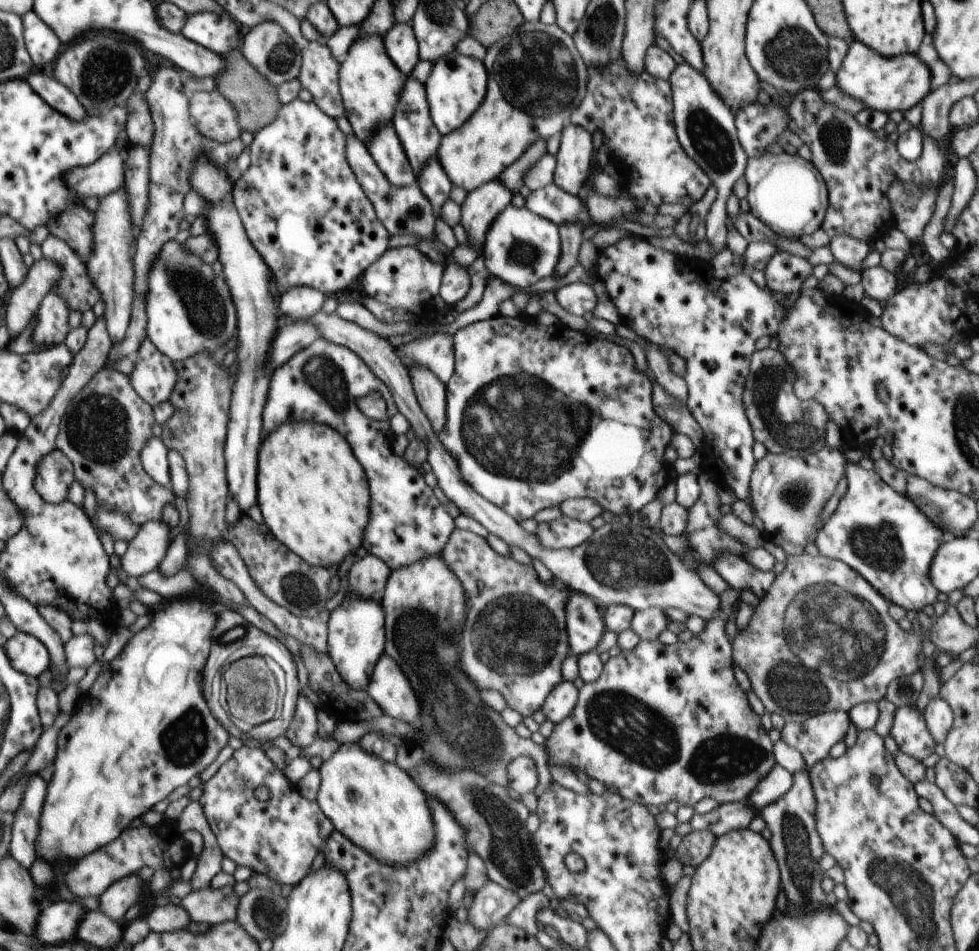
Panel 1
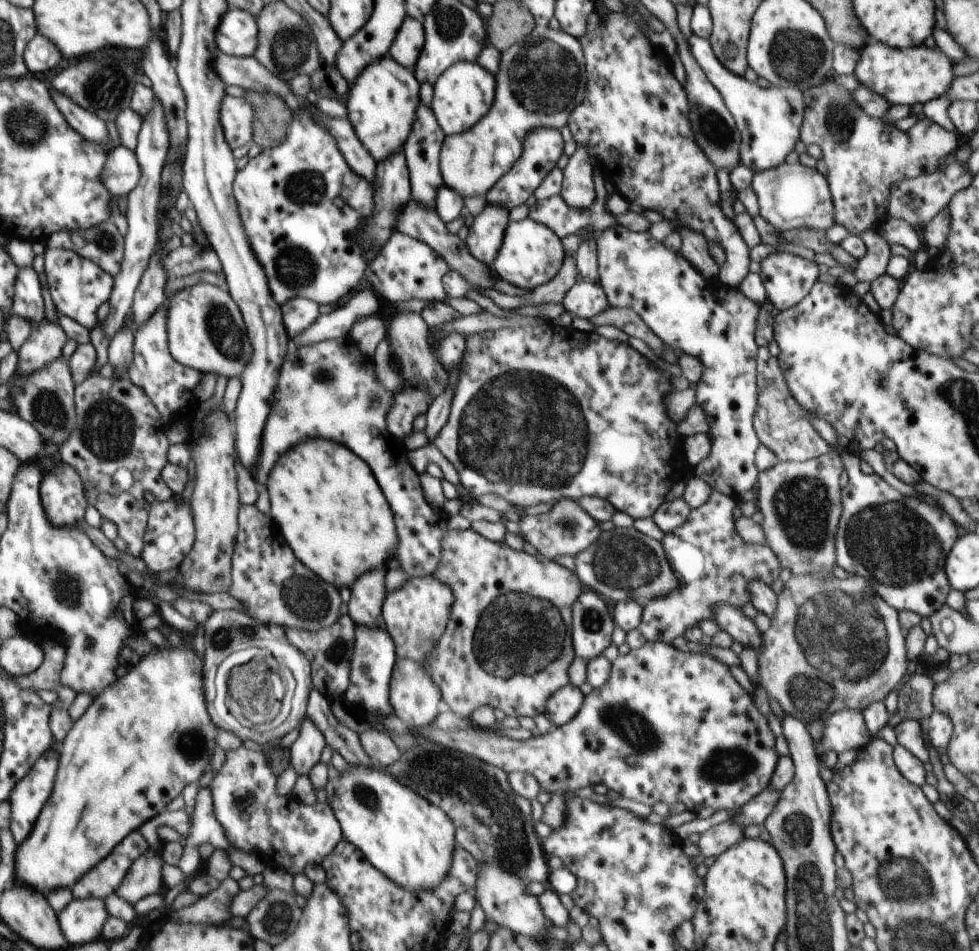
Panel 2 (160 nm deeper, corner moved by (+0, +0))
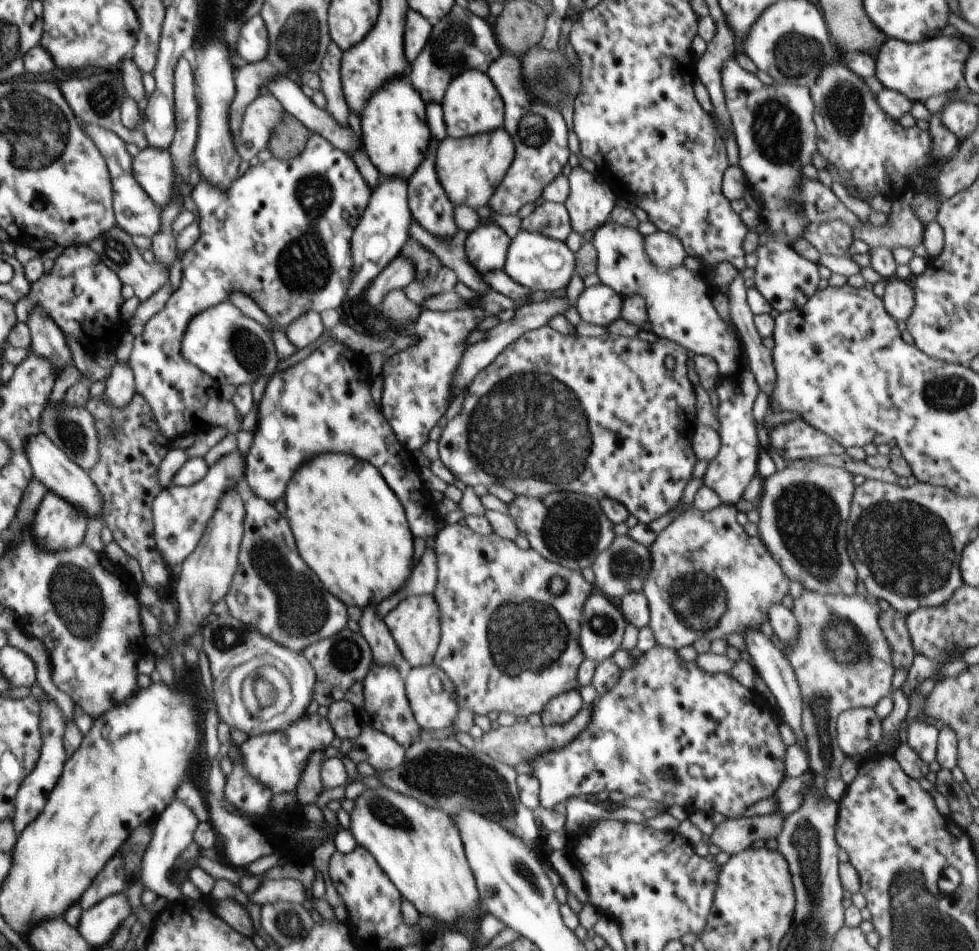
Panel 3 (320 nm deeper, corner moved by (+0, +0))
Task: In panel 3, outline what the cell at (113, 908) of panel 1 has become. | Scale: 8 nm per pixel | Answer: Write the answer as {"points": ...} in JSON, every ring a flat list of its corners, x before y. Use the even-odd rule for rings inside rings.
{"points":[[179,799,174,801,157,821,158,824,157,828,154,829,153,840,149,842,149,848,146,849,144,857,142,857,141,873,138,881,142,882,145,888,153,890,158,897,167,898,168,902,172,903,176,899,181,899,182,893,178,884,172,882,170,869,174,868,174,863,182,854,186,855,193,849,194,841,192,836,200,822,194,812]]}

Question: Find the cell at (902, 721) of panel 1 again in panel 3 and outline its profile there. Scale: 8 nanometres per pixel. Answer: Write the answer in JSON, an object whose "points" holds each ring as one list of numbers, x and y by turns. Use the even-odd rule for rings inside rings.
{"points":[[922,719,911,720,907,727,907,743,928,764,936,760,938,737,938,728,931,722,923,722]]}

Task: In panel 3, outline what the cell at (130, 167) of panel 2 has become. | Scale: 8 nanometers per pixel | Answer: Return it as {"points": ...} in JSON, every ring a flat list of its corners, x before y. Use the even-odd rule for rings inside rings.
{"points":[[148,146,142,149,133,158,133,175,141,183,146,194,161,208,174,202,178,195,182,199,192,197,194,188,191,183,178,187,169,148,162,150]]}

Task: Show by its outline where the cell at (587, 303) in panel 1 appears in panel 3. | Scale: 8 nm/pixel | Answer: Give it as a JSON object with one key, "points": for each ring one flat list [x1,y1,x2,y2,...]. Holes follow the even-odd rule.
{"points":[[599,283,584,289,578,298,576,308,584,322,607,327,621,318,623,300,615,290]]}

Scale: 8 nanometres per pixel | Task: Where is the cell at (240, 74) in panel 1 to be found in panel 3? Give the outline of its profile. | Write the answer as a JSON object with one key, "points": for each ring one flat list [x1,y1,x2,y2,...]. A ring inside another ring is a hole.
{"points":[[285,112,273,132,268,149,277,159,295,159,303,153,311,134,296,117]]}

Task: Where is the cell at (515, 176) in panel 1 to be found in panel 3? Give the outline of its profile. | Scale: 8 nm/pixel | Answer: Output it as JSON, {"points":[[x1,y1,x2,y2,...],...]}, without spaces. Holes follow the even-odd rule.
{"points":[[504,52,488,67,487,75,498,89,505,104,503,128,512,137,515,157,502,182,490,197,489,207,498,214,516,214,522,206,536,202,566,166,572,154,568,149,568,128,560,109,548,103,534,101,525,85,521,58]]}

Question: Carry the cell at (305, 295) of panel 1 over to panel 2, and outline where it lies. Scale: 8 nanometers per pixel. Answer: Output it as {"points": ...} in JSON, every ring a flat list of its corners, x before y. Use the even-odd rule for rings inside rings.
{"points":[[296,297,281,306,283,325,290,338,301,335,321,315,319,304,304,297]]}

